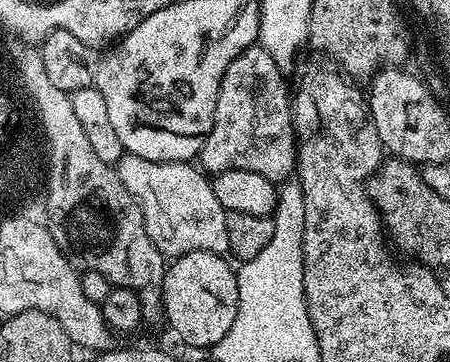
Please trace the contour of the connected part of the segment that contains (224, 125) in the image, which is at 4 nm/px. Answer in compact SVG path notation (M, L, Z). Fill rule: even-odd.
M254 45L246 49L242 55L237 55L227 65L227 73L223 73L223 81L219 85L219 97L215 101L215 121L211 125L211 133L205 139L205 143L201 147L199 156L200 170L208 173L210 176L218 175L224 171L231 169L251 169L255 173L259 173L259 177L267 177L275 185L290 178L294 174L295 164L297 162L297 140L293 133L293 113L291 110L291 91L285 88L286 76L280 67L275 65L275 61L271 61L271 57L259 45Z

